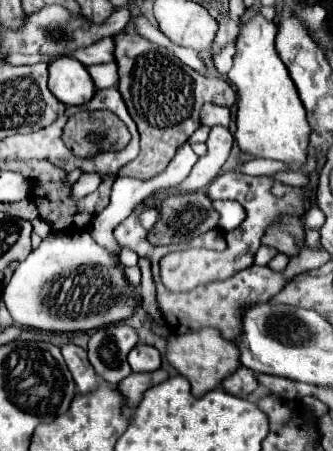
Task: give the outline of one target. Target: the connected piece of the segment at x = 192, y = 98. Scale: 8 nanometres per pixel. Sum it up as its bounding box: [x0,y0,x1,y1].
[113,16,237,180]

